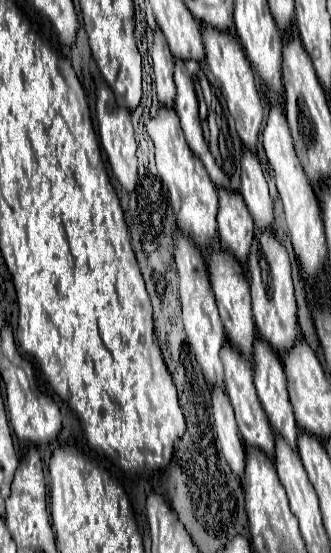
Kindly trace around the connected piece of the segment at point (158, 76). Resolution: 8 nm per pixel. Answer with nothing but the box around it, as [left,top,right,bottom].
[151,28,175,106]

